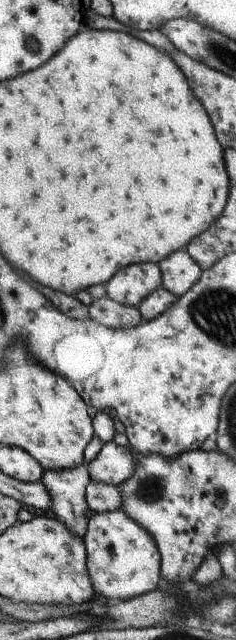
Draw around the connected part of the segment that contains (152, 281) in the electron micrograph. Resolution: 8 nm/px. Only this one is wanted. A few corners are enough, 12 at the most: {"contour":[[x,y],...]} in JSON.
{"contour":[[157,264],[118,270],[107,298],[128,307],[161,285]]}

